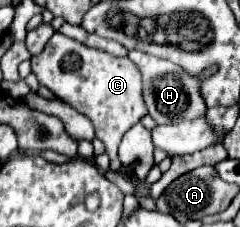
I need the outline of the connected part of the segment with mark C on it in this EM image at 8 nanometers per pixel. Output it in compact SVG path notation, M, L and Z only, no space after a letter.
M55 32L43 52L31 58L31 70L41 86L49 88L57 98L65 100L93 122L95 134L105 144L107 156L111 158L111 168L119 170L121 162L117 158L117 146L123 134L147 114L141 72L135 64L129 58L111 56Z

